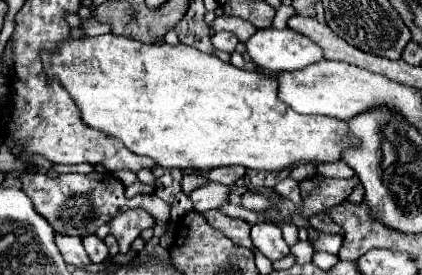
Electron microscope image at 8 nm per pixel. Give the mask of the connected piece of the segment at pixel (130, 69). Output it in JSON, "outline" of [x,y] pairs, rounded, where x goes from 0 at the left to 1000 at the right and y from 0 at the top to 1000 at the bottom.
{"outline":[[[227,131],[156,145],[142,189],[100,196],[118,284],[142,284],[194,407],[194,436],[261,495],[275,495],[327,567],[360,575],[384,611],[469,611],[502,618],[521,604],[573,596],[592,618],[668,625],[697,596],[768,596],[810,582],[820,538],[848,531],[848,509],[820,465],[820,436],[720,422],[697,407],[659,356],[659,298],[616,262],[569,255],[502,196],[422,160],[336,160],[299,131]]]}

